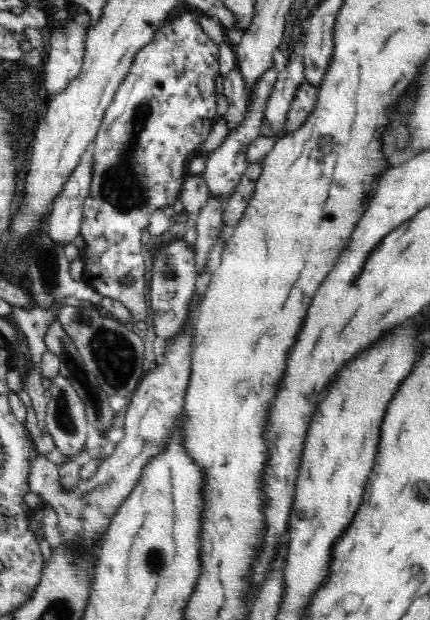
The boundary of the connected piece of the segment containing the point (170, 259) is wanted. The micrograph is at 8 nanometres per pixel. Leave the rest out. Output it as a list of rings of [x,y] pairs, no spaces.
[[[183,238],[161,244],[155,249],[151,273],[149,301],[153,310],[155,335],[167,341],[175,337],[188,321],[195,283],[198,281],[193,246],[189,246]]]

